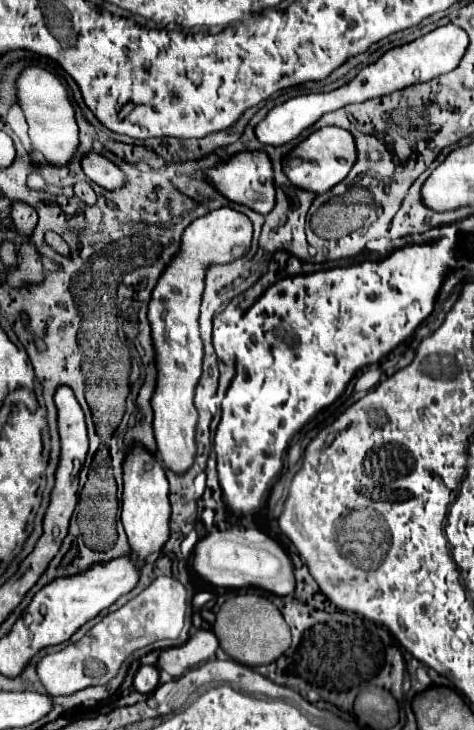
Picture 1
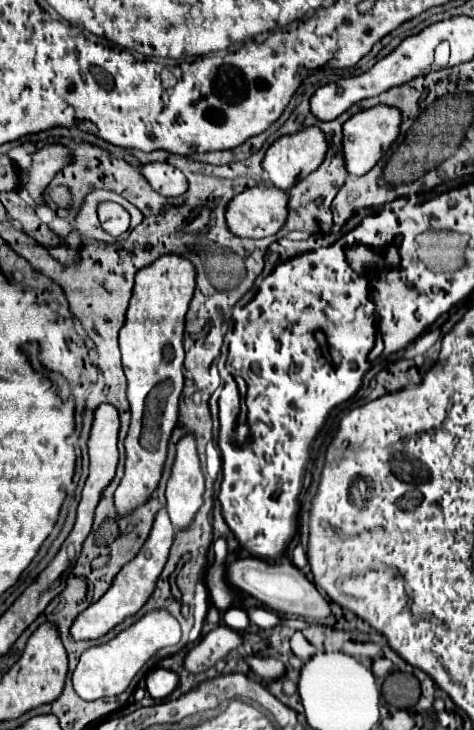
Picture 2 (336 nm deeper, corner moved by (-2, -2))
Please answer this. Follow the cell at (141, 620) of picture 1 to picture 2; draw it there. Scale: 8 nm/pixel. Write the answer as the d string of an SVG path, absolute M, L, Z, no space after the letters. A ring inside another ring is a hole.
M164 609L150 611L140 621L136 621L132 627L128 627L126 631L122 631L114 639L110 639L108 643L98 645L98 647L90 647L82 653L78 667L72 675L74 689L86 701L120 695L128 689L134 675L146 665L146 661L158 649L168 647L168 645L176 645L178 641L180 641L180 623Z

